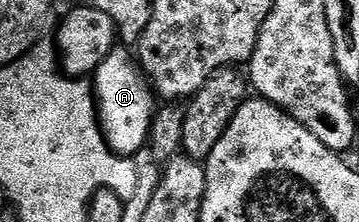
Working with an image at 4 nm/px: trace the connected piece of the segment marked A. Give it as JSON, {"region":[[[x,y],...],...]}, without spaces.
{"region":[[[114,47],[108,58],[104,58],[104,62],[100,62],[98,69],[92,73],[92,83],[98,106],[98,123],[107,146],[120,156],[137,156],[138,151],[147,147],[156,111],[155,93],[137,55],[129,47]]]}

